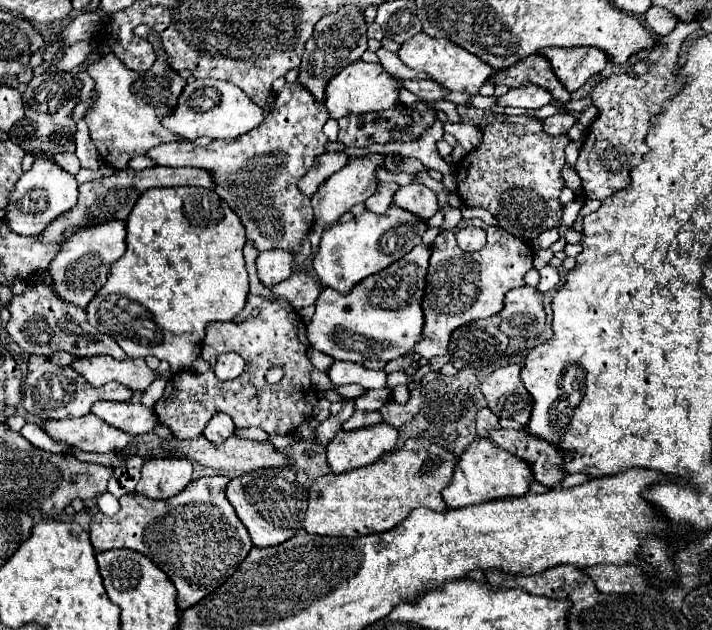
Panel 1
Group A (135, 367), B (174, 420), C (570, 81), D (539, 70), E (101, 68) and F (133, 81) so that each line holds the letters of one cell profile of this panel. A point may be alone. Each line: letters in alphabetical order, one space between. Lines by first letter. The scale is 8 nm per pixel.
A
B
C
D
E F

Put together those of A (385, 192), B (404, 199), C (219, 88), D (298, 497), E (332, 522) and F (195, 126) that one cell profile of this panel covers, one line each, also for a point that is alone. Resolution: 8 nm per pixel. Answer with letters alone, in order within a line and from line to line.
A
B
C F
D
E

